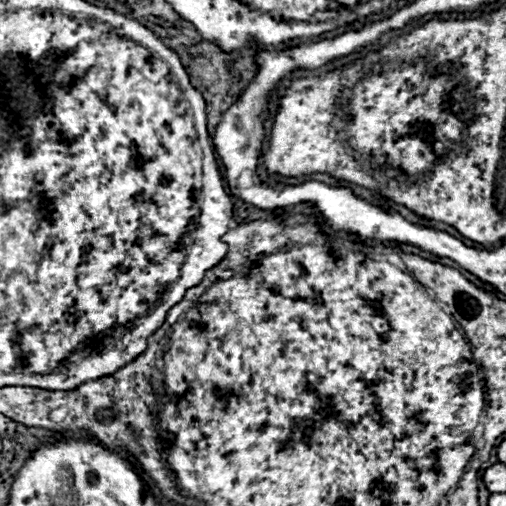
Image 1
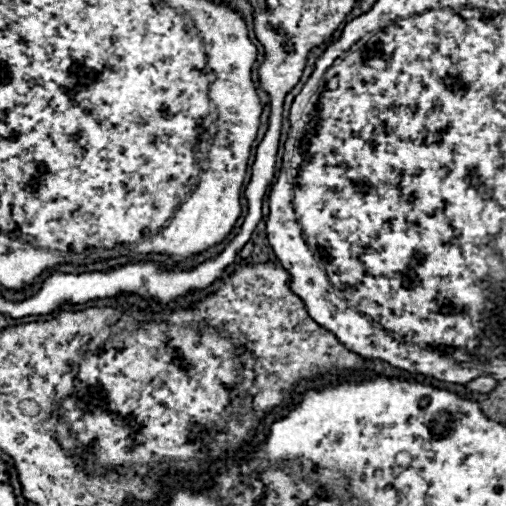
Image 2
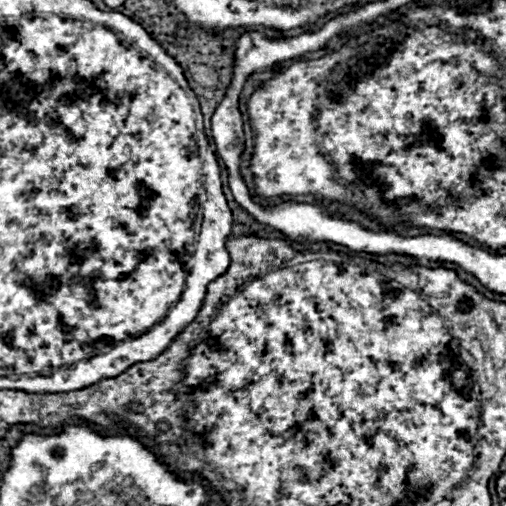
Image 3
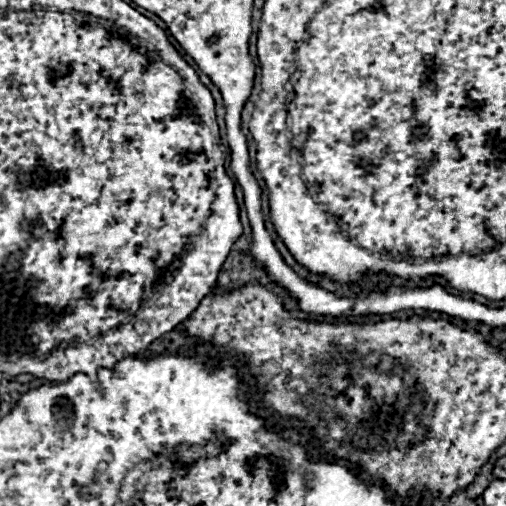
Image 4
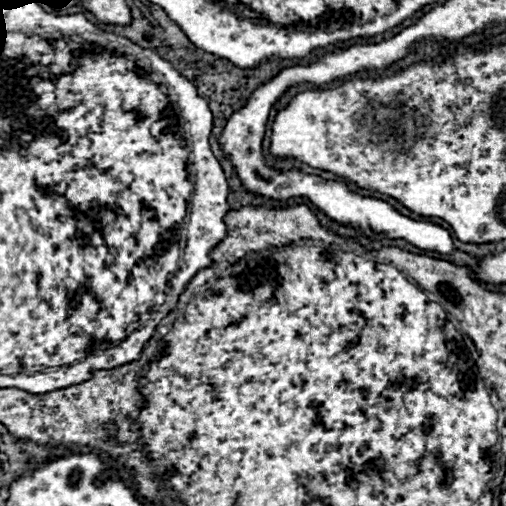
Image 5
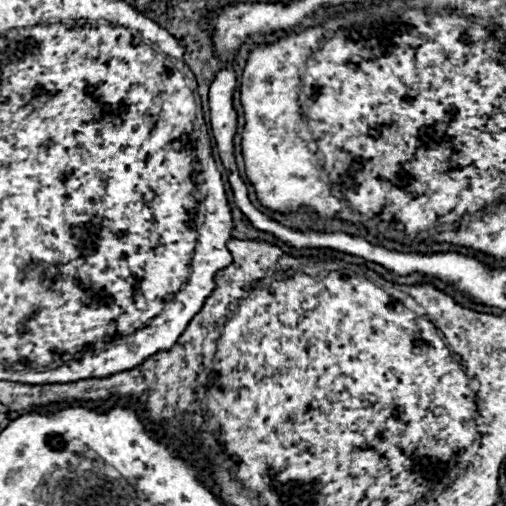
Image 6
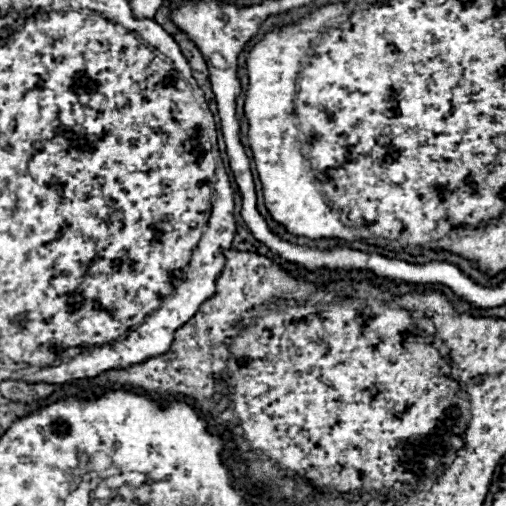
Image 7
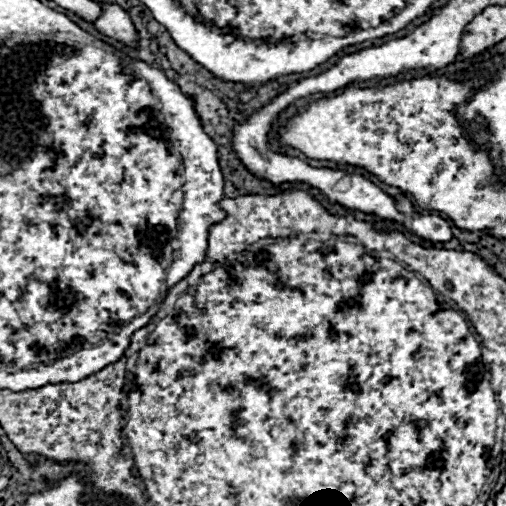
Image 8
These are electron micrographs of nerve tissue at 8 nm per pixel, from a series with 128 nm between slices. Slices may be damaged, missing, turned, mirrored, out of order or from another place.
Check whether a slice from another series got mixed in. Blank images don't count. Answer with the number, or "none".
none

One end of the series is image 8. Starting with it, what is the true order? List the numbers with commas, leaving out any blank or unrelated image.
8, 5, 1, 3, 6, 7, 2, 4

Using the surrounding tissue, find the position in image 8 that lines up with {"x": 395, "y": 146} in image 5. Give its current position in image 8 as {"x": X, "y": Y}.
{"x": 398, "y": 141}

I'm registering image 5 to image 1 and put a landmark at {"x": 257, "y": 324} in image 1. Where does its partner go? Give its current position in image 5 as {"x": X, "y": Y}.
{"x": 259, "y": 336}

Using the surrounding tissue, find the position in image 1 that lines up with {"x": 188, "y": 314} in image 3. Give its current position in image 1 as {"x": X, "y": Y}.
{"x": 182, "y": 302}

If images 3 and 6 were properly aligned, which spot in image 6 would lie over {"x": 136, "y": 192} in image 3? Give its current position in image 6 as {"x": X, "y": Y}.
{"x": 134, "y": 190}

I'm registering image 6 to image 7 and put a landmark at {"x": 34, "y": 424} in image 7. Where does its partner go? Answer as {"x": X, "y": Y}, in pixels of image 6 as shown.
{"x": 30, "y": 417}

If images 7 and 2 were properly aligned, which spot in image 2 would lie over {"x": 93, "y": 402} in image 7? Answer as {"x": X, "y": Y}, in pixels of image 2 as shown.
{"x": 412, "y": 402}

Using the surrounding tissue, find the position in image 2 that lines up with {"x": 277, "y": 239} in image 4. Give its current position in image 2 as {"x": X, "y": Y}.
{"x": 228, "y": 239}

